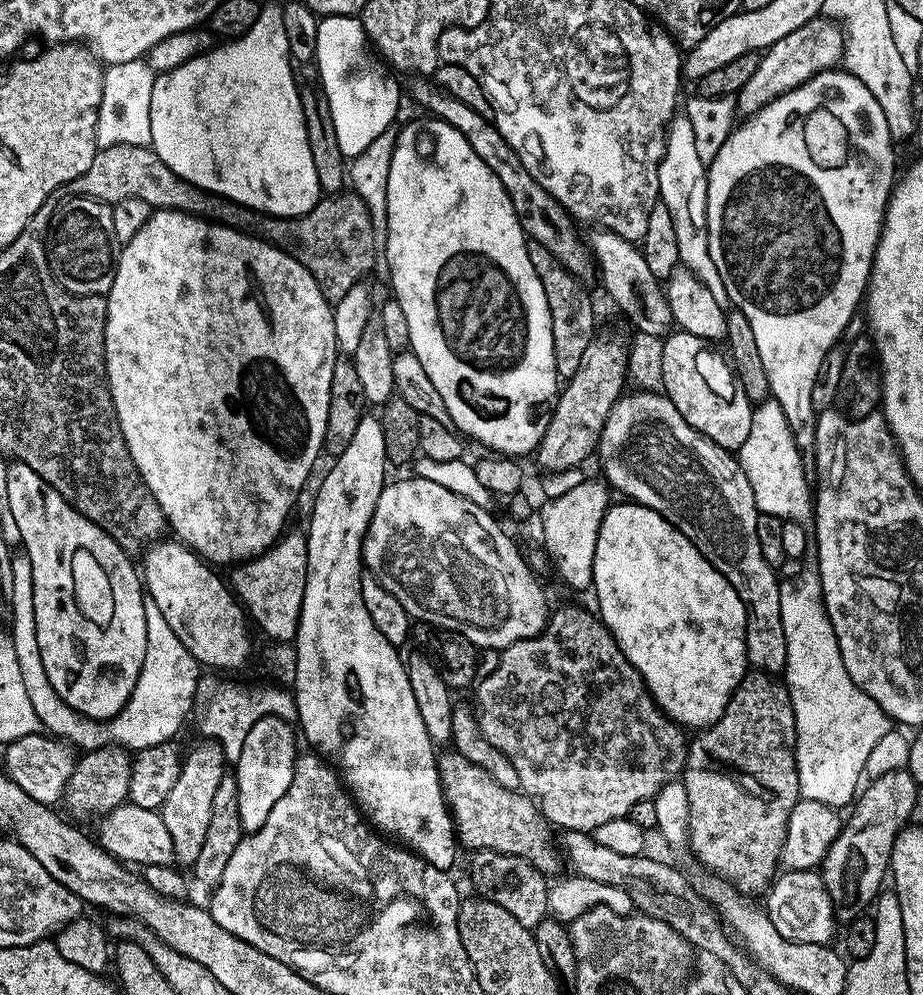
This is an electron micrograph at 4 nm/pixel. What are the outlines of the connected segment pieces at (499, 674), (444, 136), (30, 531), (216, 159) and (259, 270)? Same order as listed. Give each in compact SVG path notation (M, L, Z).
M560 608L556 612L555 609L549 615L548 625L539 636L519 640L501 651L498 670L494 670L494 674L483 677L475 685L475 692L476 721L480 723L486 742L490 742L490 746L498 746L498 750L502 750L506 758L510 758L514 777L516 776L517 782L521 785L516 784L540 808L541 814L549 824L560 830L592 834L598 826L603 826L606 822L614 822L614 818L628 816L631 808L638 802L653 799L668 783L679 781L684 766L688 762L689 733L658 707L642 674L638 674L638 670L626 658L626 654L622 654L618 642L608 633L608 627L595 611L587 612L584 608Z
M439 118L424 119L428 120L412 120L401 132L399 130L395 133L389 181L386 184L389 236L384 252L388 260L388 272L392 275L391 295L398 302L402 314L406 314L406 323L410 325L410 350L422 362L422 367L430 377L430 382L434 382L438 394L442 394L442 402L446 402L446 410L455 431L469 441L477 440L478 443L493 448L491 451L501 457L531 457L546 434L546 426L550 426L552 411L562 387L562 378L556 373L554 366L554 334L550 330L550 306L546 302L546 290L542 290L542 282L538 282L538 274L534 274L534 262L530 262L528 253L529 239L518 222L518 214L514 214L506 186L498 182L498 174L494 174L494 170L490 170L490 166L486 166L486 162L482 162L478 154L474 154L470 142L466 142L466 138L462 138L462 134L454 130L454 126Z
M12 462L9 465L3 469L6 474L6 490L2 494L2 500L8 503L7 515L12 516L14 522L18 522L18 534L23 555L30 558L32 585L34 586L34 626L37 630L38 650L42 654L42 666L46 670L46 678L50 678L50 686L56 691L58 698L62 698L62 702L66 702L66 706L70 706L78 714L101 722L113 720L126 706L140 677L143 658L146 655L146 611L143 610L146 592L142 587L141 573L138 571L137 565L136 568L132 565L133 557L125 552L122 546L118 546L118 542L113 536L106 534L106 530L102 530L102 526L90 522L90 518L86 518L78 510L74 510L66 502L66 498L62 498L62 494L58 494L58 490L54 486L50 486L42 477L34 474L34 470L30 470L30 466L19 462Z
M259 27L252 28L245 36L235 37L225 48L216 46L201 56L190 58L176 69L169 72L161 72L154 82L154 94L150 94L150 145L153 153L174 174L178 174L186 182L194 187L201 188L207 192L213 192L215 196L224 196L227 200L238 202L242 206L250 206L259 212L265 212L271 216L301 216L313 208L322 199L318 174L314 171L314 158L310 154L310 142L306 138L306 126L302 114L302 102L300 101L301 85L296 84L296 76L292 73L294 61L288 52L288 42L283 35L260 36Z
M156 208L152 213L152 217L146 222L146 226L142 226L142 230L138 230L138 234L134 234L134 238L130 238L130 242L126 242L119 249L116 257L114 282L106 294L106 299L108 301L108 313L106 314L106 334L104 335L104 365L108 375L110 394L114 402L114 410L118 414L118 422L120 423L122 434L126 438L126 446L130 450L130 458L134 458L134 466L138 470L142 482L146 482L146 486L150 490L150 494L154 494L158 506L162 506L162 514L167 527L171 531L172 528L176 531L173 532L175 539L179 540L181 544L187 544L197 556L203 558L212 566L217 566L216 564L236 566L249 558L259 556L280 540L286 528L284 523L287 522L288 515L291 514L292 507L295 506L296 499L299 498L300 491L303 490L304 483L307 482L308 475L311 474L312 467L316 464L316 459L322 456L324 435L326 434L326 418L328 417L328 407L330 406L330 378L334 374L334 366L338 359L333 305L329 304L326 297L322 294L322 290L318 286L316 279L310 274L310 270L306 270L306 266L302 266L302 262L290 258L290 254L286 254L282 249L276 248L272 244L267 244L265 240L260 240L256 236L248 236L246 233L228 228L224 224L217 224L214 220L203 220L200 216L191 216L188 212L179 212L173 208Z

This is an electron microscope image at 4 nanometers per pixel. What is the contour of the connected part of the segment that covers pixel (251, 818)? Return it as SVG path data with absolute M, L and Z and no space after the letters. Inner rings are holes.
M264 716L254 724L242 745L242 754L234 763L236 778L236 805L241 829L245 833L256 832L270 818L274 802L290 790L294 778L298 751L293 725L274 716Z

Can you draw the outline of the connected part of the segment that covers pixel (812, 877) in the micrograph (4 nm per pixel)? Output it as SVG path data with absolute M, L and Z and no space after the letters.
M781 871L768 889L766 899L768 917L782 938L796 943L833 943L832 935L836 932L838 917L819 871Z

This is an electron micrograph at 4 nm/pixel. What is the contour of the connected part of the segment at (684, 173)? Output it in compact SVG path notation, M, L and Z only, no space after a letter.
M687 114L673 115L668 124L668 137L664 139L664 157L658 166L658 186L660 187L659 203L670 210L670 218L674 218L674 234L678 237L678 254L683 267L687 268L719 304L729 303L726 286L722 286L722 274L718 274L718 266L714 266L714 258L710 258L710 238L708 237L708 219L706 218L706 202L708 201L708 169L698 158L695 145L694 129Z

